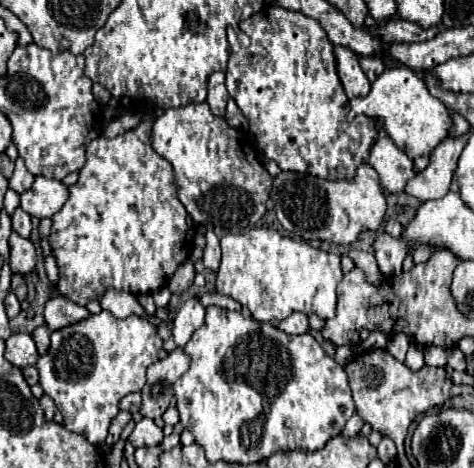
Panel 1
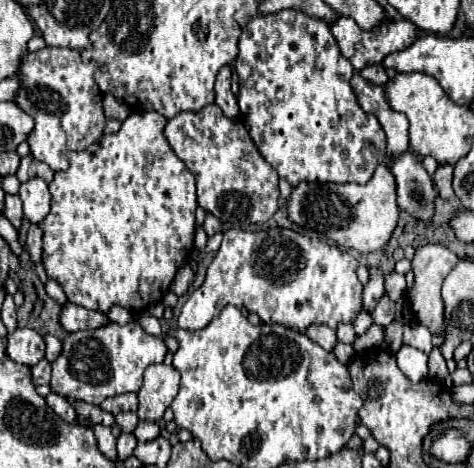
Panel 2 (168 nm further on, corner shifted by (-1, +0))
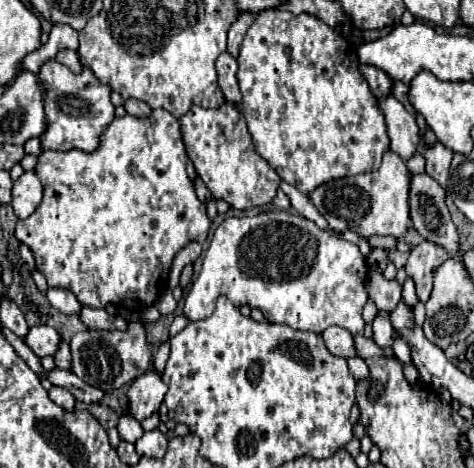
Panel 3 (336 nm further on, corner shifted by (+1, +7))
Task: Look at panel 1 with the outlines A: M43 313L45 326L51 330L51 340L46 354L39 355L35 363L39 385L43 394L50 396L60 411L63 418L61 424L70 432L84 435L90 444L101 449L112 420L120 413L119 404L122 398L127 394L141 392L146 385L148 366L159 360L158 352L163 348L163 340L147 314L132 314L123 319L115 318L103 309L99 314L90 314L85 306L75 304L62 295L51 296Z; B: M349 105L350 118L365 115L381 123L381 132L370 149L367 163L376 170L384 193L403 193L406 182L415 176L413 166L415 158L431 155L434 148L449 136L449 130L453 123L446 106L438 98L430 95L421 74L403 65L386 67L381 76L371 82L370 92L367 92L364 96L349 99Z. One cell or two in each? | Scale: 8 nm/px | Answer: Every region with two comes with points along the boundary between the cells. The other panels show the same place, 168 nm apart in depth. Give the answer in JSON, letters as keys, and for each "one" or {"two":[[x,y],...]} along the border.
{"A":{"two":[[89,315],[74,323],[51,331]]},"B":{"two":[[381,132],[384,132],[412,161]]}}

